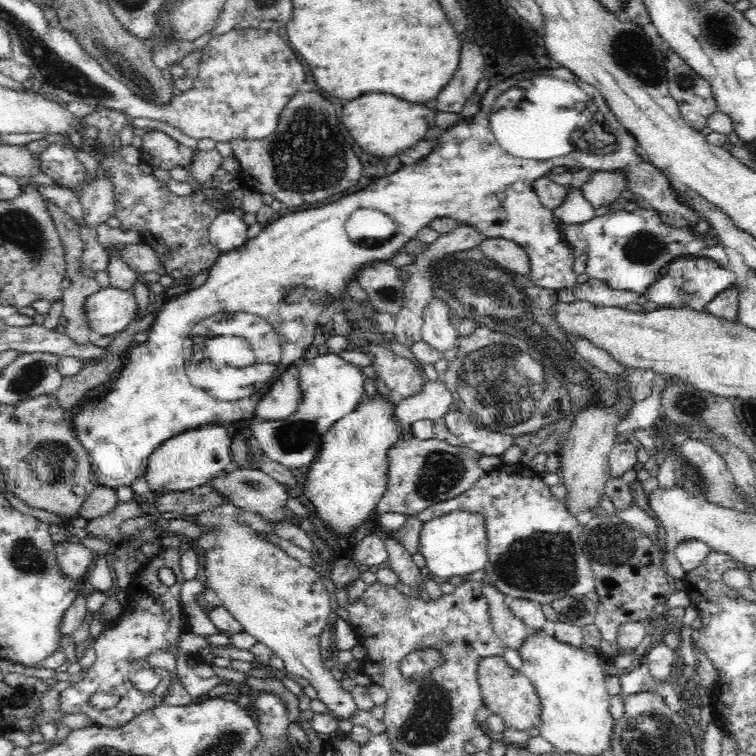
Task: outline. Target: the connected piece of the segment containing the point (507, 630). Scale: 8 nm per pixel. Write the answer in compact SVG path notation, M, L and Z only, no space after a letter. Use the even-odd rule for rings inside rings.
M479 570L473 572L468 576L463 576L467 578L467 581L474 581L484 583L483 586L483 594L487 599L488 607L490 607L490 619L492 619L492 626L494 629L494 633L496 636L500 637L506 644L507 648L513 648L514 650L518 650L522 644L524 644L524 640L526 637L532 634L529 628L523 623L523 620L520 620L517 616L514 616L513 612L510 612L509 606L507 605L508 598L505 595L502 595L492 583L488 583L486 581L486 575L484 575L483 570Z

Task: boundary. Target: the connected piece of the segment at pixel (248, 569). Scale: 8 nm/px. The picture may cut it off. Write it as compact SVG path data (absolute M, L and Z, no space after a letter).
M232 503L199 513L191 517L196 525L212 525L216 530L196 538L198 548L202 548L204 556L204 572L206 573L206 587L212 590L222 606L243 626L243 631L253 636L259 643L266 645L274 655L284 661L288 672L295 676L302 676L317 691L317 698L322 700L338 720L350 720L358 712L351 692L342 689L340 681L334 679L330 669L322 661L320 653L320 634L328 624L330 612L335 608L334 599L328 582L300 561L290 557L272 542L267 541L256 530L237 524L237 507Z

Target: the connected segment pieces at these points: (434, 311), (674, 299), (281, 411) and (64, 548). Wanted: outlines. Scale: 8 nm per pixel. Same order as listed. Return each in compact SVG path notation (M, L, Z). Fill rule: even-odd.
M434 296L424 310L424 322L421 328L422 340L438 350L446 352L457 346L459 338L457 326L452 324L452 314L446 302Z
M676 258L660 270L658 280L648 288L647 300L656 302L660 307L672 308L676 304L685 304L694 311L702 312L706 304L718 296L724 288L736 285L736 275L726 267L718 266L709 258Z
M298 362L290 364L280 374L270 390L262 396L255 408L255 419L286 420L298 410L302 400Z
M80 542L56 543L55 553L62 572L75 582L84 580L96 558L96 554Z

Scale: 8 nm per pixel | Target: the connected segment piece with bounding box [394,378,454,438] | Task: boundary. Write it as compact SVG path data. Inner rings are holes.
M440 378L437 381L426 379L420 392L414 396L400 399L394 407L395 423L401 428L402 438L412 436L412 424L418 420L436 420L450 411L450 404L454 402L451 392Z

